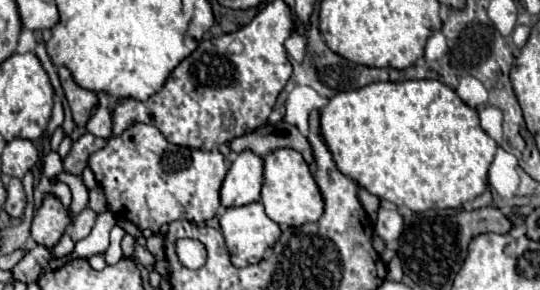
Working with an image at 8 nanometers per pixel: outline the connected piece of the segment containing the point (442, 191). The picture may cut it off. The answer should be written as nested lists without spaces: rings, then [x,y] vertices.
[[[405,80],[405,82],[373,82],[367,84],[359,90],[351,90],[351,92],[339,92],[337,96],[333,96],[329,100],[329,104],[321,110],[321,136],[323,142],[327,144],[329,152],[333,154],[335,166],[341,174],[345,174],[347,178],[355,180],[361,188],[365,188],[367,192],[393,202],[397,208],[407,206],[413,212],[425,212],[425,210],[433,210],[433,208],[461,208],[465,202],[475,200],[479,194],[483,194],[487,190],[487,168],[495,156],[497,144],[493,138],[489,138],[483,128],[479,126],[479,116],[475,108],[469,108],[455,90],[447,88],[445,84],[441,84],[439,80]]]

